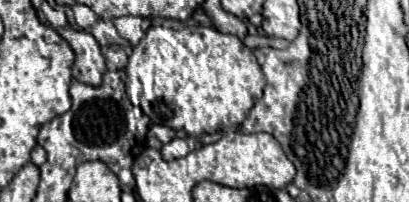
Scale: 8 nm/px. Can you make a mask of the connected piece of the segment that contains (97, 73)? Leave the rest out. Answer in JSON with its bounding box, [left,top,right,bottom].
[58,27,106,87]

